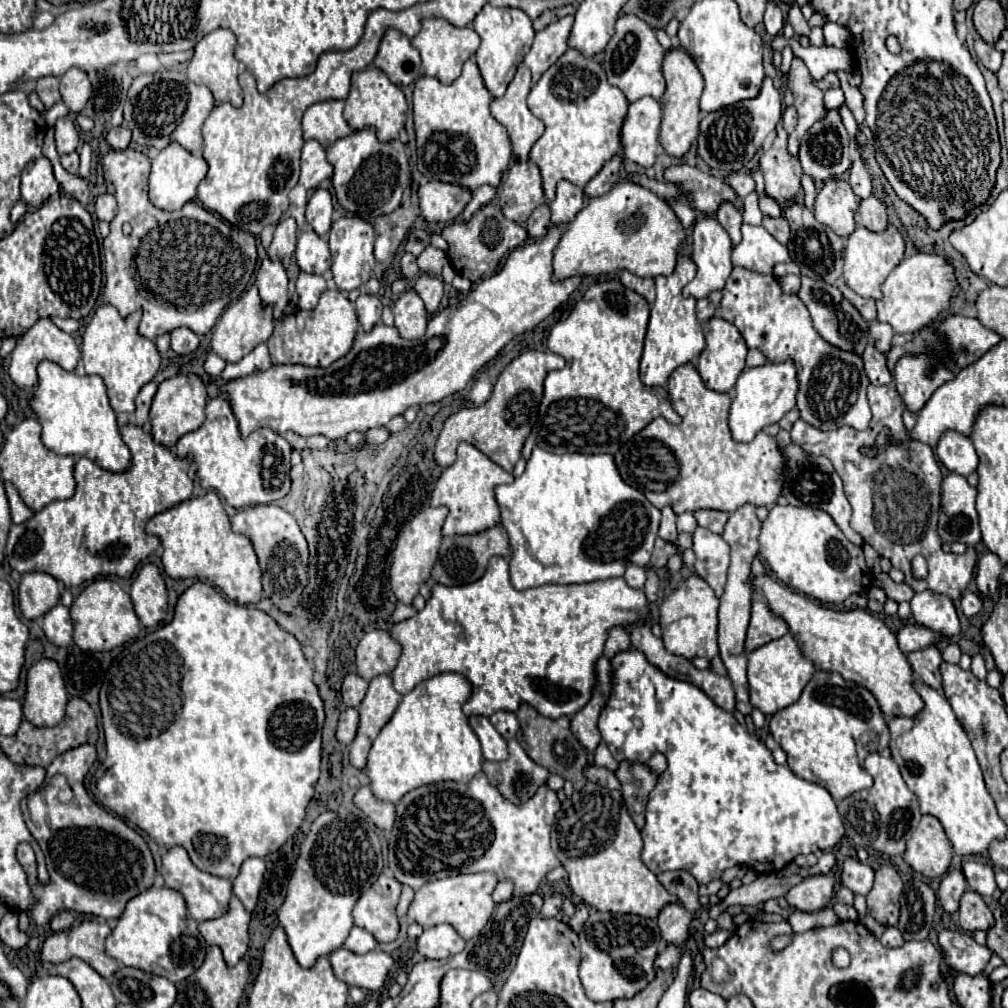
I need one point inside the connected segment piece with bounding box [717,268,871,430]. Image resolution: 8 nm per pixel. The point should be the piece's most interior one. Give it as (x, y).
(832, 385)

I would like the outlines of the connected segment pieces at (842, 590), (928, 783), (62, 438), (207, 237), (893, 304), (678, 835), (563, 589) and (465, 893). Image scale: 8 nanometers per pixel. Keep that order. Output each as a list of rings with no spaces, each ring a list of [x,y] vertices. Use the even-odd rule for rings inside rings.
[[[775,504],[769,510],[769,516],[761,528],[759,554],[767,560],[767,564],[771,566],[771,570],[777,574],[777,578],[783,584],[819,600],[819,602],[825,602],[825,604],[841,604],[847,596],[869,588],[871,580],[873,580],[873,574],[871,574],[869,566],[865,564],[865,556],[863,556],[861,546],[855,546],[853,542],[849,542],[827,512],[807,508],[807,506]]]
[[[919,680],[913,682],[913,686],[919,692],[919,696],[923,698],[923,710],[919,710],[911,718],[893,716],[893,718],[887,720],[887,726],[889,726],[889,732],[891,732],[891,740],[889,740],[891,756],[893,756],[895,764],[899,766],[907,788],[917,796],[919,806],[921,806],[921,814],[931,814],[943,824],[943,828],[947,832],[947,838],[953,844],[953,850],[959,856],[983,854],[983,852],[987,852],[987,846],[989,846],[991,840],[1005,836],[1007,826],[997,816],[993,798],[989,796],[989,792],[985,788],[983,774],[981,774],[979,762],[975,758],[975,752],[971,748],[971,742],[969,742],[965,730],[961,728],[961,724],[957,722],[947,698],[939,690],[927,686],[927,684],[919,682]]]
[[[41,360],[37,366],[37,384],[29,406],[43,426],[41,440],[49,450],[63,456],[85,456],[97,460],[97,464],[105,470],[127,470],[131,454],[121,440],[115,412],[107,400],[107,390],[99,376],[77,376],[75,372],[63,370],[55,362]]]
[[[109,150],[103,156],[103,170],[105,182],[111,182],[115,186],[115,198],[119,202],[119,212],[109,222],[111,232],[103,240],[105,300],[113,304],[121,316],[127,316],[135,310],[143,310],[139,332],[151,340],[179,326],[187,326],[199,336],[211,332],[223,308],[229,302],[237,300],[251,280],[251,274],[257,264],[255,236],[217,218],[197,202],[187,202],[177,212],[165,212],[155,208],[147,196],[147,174],[151,170],[151,160],[139,150]],[[125,226],[131,228],[129,234],[125,232]]]
[[[915,252],[905,258],[885,280],[883,298],[877,300],[877,318],[891,324],[895,334],[913,334],[931,324],[959,294],[959,282],[951,262],[939,254]]]
[[[635,648],[613,656],[611,684],[611,696],[599,716],[599,732],[613,758],[617,762],[621,762],[621,756],[631,762],[647,762],[653,752],[663,752],[667,758],[667,770],[649,796],[647,822],[641,830],[641,860],[651,872],[685,870],[693,874],[699,884],[721,878],[725,868],[737,864],[749,868],[759,866],[759,874],[779,872],[793,862],[797,854],[809,854],[815,848],[829,850],[845,836],[833,796],[823,786],[793,774],[789,766],[775,764],[771,750],[743,730],[733,714],[717,708],[697,686],[669,678]]]
[[[493,556],[489,560],[489,568],[487,572],[471,582],[471,584],[463,584],[463,586],[443,586],[443,584],[433,584],[431,588],[431,598],[427,600],[425,608],[421,612],[417,612],[415,616],[403,620],[403,622],[395,622],[389,628],[389,634],[395,642],[401,644],[403,652],[397,660],[397,666],[391,672],[391,680],[393,686],[399,694],[407,694],[411,692],[419,682],[429,680],[441,672],[455,672],[461,674],[469,684],[471,684],[471,696],[469,702],[463,704],[463,712],[465,716],[471,714],[479,714],[479,716],[491,716],[497,710],[511,710],[517,712],[519,702],[527,702],[531,704],[539,714],[547,716],[547,718],[559,718],[559,716],[573,716],[579,708],[583,708],[583,704],[587,704],[587,700],[591,698],[591,684],[595,684],[595,660],[599,658],[599,652],[603,652],[603,644],[607,640],[607,628],[611,628],[613,624],[625,624],[631,626],[633,622],[641,622],[647,616],[647,600],[643,590],[633,590],[625,584],[623,578],[611,578],[611,580],[597,580],[597,582],[589,582],[589,584],[543,584],[543,586],[535,586],[535,588],[527,588],[527,590],[515,590],[511,580],[509,580],[509,564],[505,558],[501,556]]]
[[[479,872],[479,874],[457,874],[457,876],[449,876],[443,880],[435,880],[435,882],[427,882],[423,888],[419,888],[415,892],[415,898],[409,906],[409,918],[417,924],[421,924],[423,928],[431,928],[437,924],[451,924],[457,934],[463,940],[471,940],[475,938],[483,926],[487,924],[487,920],[493,914],[495,902],[491,898],[495,886],[497,886],[497,876],[493,872]]]

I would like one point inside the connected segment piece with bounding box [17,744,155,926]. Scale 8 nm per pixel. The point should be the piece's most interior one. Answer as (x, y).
(96, 863)

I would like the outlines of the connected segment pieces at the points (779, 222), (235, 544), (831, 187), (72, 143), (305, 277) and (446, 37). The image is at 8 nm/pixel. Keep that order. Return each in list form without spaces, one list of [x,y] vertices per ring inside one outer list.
[[[763,216],[761,224],[775,240],[779,240],[781,244],[787,244],[787,240],[789,240],[789,224],[787,224],[787,220],[783,216],[779,216],[779,218]]]
[[[215,492],[183,500],[177,506],[155,514],[145,530],[161,538],[161,560],[167,576],[209,580],[239,604],[257,604],[261,600],[261,568],[253,542],[231,530],[229,516]]]
[[[829,178],[817,194],[815,218],[839,236],[849,236],[855,230],[853,214],[857,206],[859,198],[855,196],[851,184],[841,178]]]
[[[59,118],[55,124],[55,142],[57,142],[57,152],[59,154],[69,154],[75,152],[79,144],[79,130],[71,118]]]
[[[301,272],[297,278],[297,292],[291,300],[291,306],[301,308],[301,310],[311,310],[319,302],[319,296],[323,290],[325,290],[325,278],[323,276]]]
[[[423,20],[421,22],[421,30],[419,34],[411,40],[413,46],[419,50],[421,60],[423,60],[423,68],[427,76],[435,76],[439,78],[443,84],[449,84],[451,80],[455,80],[461,72],[461,66],[467,58],[475,56],[477,48],[479,48],[479,34],[465,26],[465,28],[457,28],[445,20]]]

